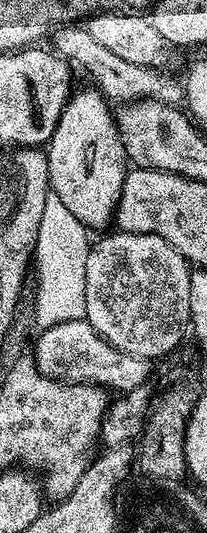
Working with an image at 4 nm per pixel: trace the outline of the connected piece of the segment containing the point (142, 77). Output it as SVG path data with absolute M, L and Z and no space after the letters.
M74 22L61 27L52 33L52 47L56 55L62 60L68 60L70 65L82 68L90 76L92 83L98 92L106 100L114 105L120 106L130 104L132 100L158 100L164 104L180 105L183 100L183 84L169 72L160 72L160 67L147 64L136 64L126 62L125 59L117 57L112 50L106 50L101 43L91 38L88 27Z

